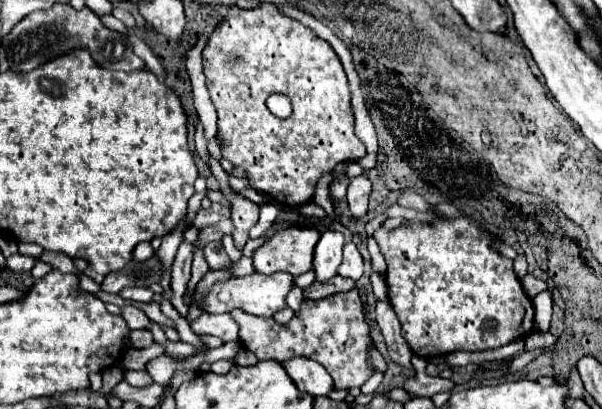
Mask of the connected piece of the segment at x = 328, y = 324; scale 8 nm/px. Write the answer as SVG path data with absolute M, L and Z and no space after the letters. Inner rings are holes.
M355 288L323 300L303 300L301 308L287 324L279 324L273 318L251 316L239 310L231 310L229 314L239 324L241 344L253 352L257 360L281 362L289 360L291 356L313 358L331 374L335 390L359 388L373 374L367 362L367 346L371 344L369 326L363 318L363 306Z

